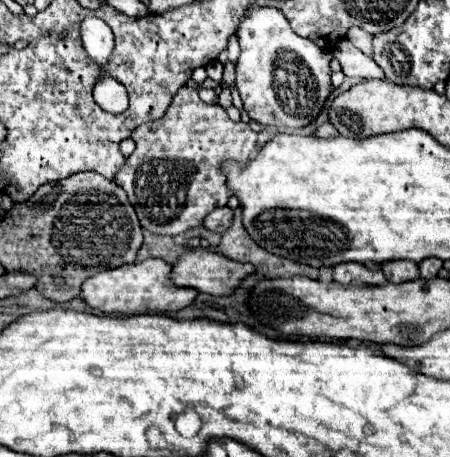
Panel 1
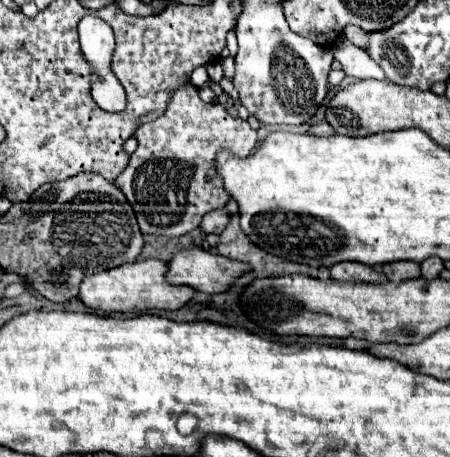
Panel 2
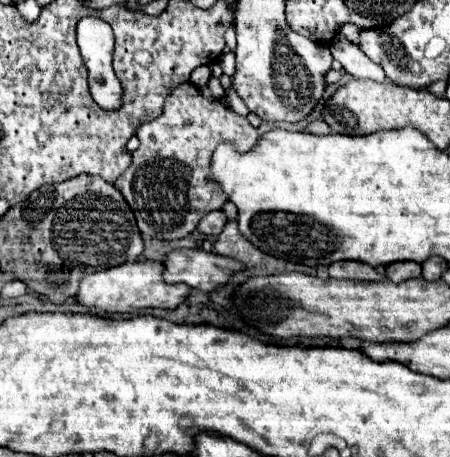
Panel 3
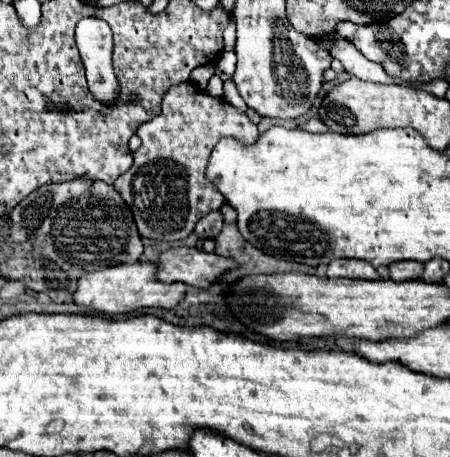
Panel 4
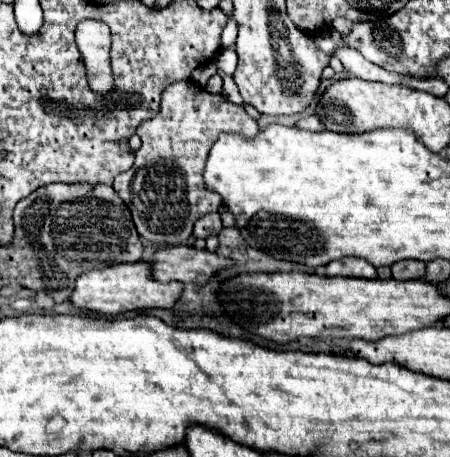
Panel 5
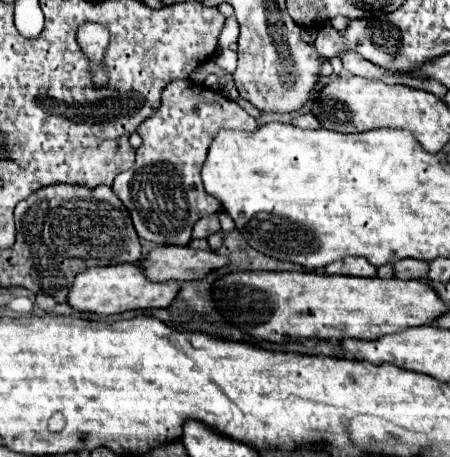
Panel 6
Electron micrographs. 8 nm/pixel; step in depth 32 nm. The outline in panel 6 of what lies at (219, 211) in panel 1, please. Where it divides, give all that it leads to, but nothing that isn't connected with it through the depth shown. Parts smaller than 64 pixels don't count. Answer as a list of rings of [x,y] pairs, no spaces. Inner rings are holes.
[[[218,214],[212,216],[204,216],[194,224],[194,232],[192,238],[208,238],[210,234],[220,232],[220,222],[218,222]]]

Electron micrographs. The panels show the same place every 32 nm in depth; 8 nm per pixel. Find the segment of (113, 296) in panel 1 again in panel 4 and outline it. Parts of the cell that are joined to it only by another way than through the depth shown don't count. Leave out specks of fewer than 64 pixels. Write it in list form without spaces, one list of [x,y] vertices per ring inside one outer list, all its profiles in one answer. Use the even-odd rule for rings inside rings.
[[[136,262],[118,264],[98,272],[84,274],[78,280],[78,290],[74,292],[74,302],[92,308],[102,314],[126,314],[140,308],[174,308],[186,294],[186,284],[164,284],[158,280],[158,264]]]

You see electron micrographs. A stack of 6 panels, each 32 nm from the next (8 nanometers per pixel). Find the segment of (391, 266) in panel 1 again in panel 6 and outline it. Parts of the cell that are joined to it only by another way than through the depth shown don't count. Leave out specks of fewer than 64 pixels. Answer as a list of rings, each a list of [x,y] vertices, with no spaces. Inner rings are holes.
[[[404,258],[394,264],[394,276],[402,280],[426,280],[428,276],[428,262],[424,260],[414,260],[414,258]]]

